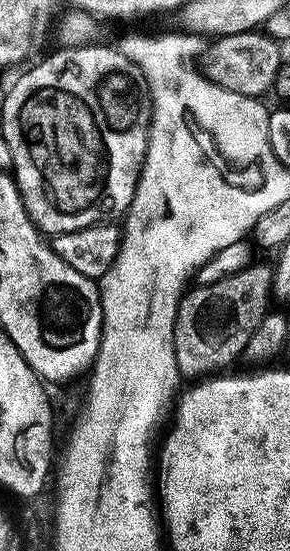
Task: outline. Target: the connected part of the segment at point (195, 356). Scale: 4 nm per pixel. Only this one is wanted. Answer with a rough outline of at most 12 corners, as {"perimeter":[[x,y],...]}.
{"perimeter":[[259,261],[195,285],[175,314],[180,376],[242,356],[268,314]]}

